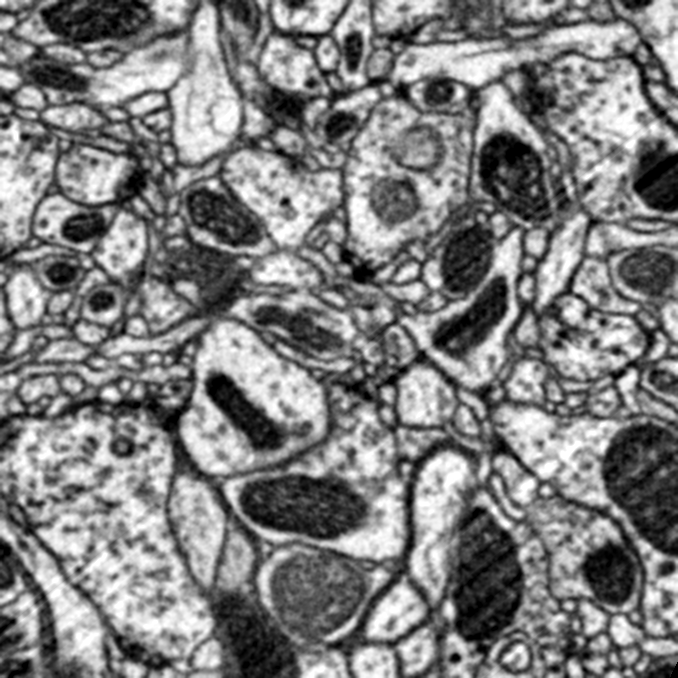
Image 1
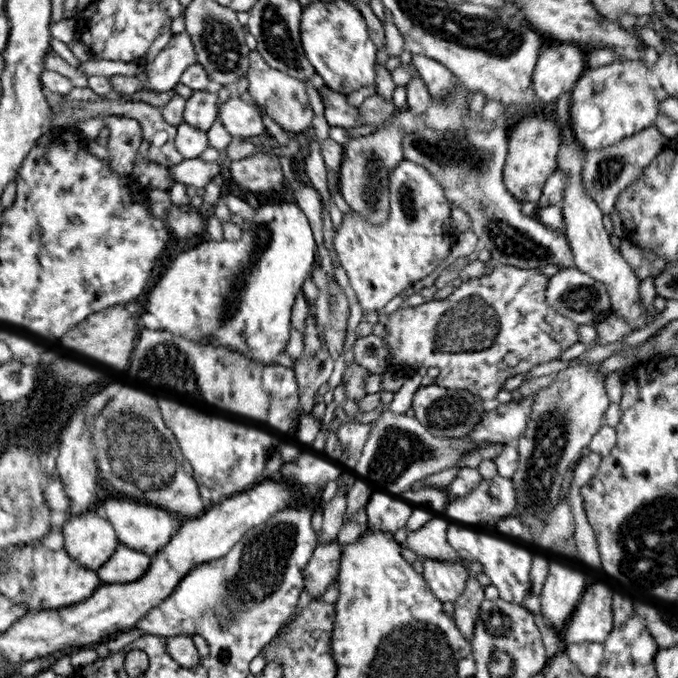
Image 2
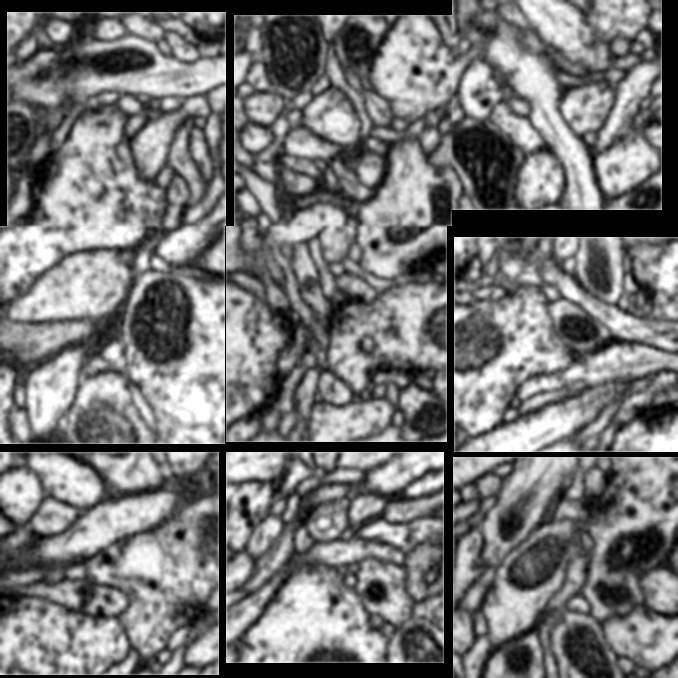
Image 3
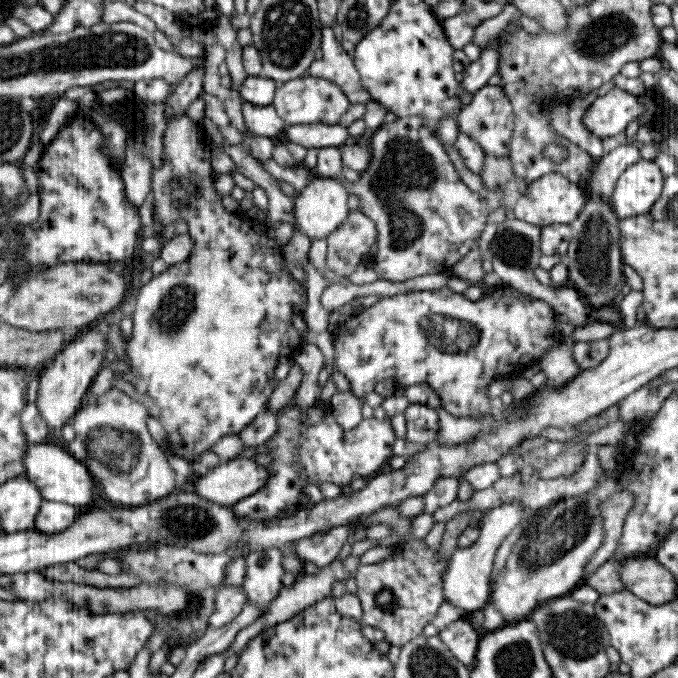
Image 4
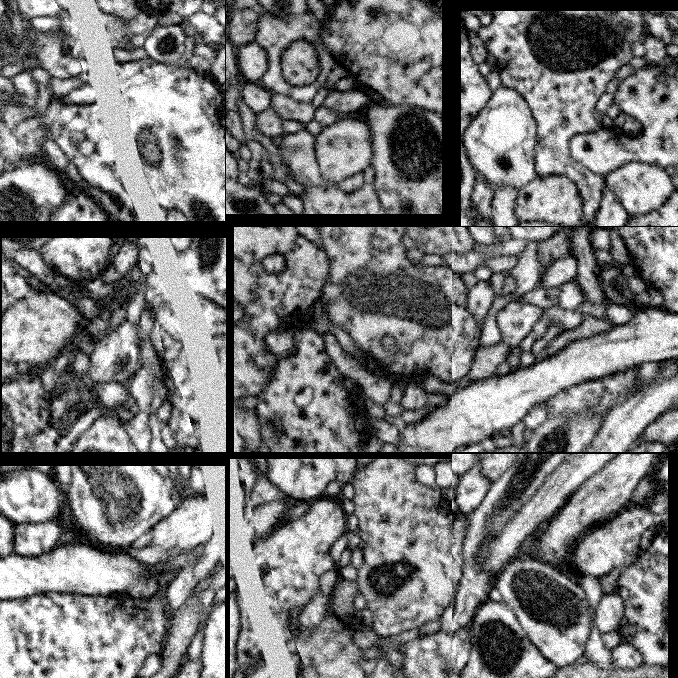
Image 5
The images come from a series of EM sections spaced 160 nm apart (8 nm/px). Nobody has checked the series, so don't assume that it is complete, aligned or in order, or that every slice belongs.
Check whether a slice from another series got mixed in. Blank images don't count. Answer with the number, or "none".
none

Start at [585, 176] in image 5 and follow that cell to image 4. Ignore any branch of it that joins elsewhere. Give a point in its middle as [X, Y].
[537, 73]

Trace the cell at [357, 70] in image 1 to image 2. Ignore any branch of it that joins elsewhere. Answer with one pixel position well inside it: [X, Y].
[603, 174]

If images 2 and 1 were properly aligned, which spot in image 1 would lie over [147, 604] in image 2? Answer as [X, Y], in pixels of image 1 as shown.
[445, 664]

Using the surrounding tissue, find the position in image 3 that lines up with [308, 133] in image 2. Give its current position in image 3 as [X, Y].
[359, 150]

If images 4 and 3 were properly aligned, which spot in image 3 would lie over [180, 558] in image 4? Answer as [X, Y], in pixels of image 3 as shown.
[173, 554]

